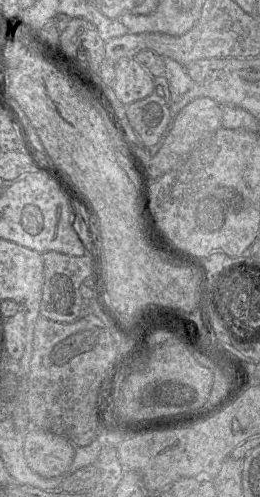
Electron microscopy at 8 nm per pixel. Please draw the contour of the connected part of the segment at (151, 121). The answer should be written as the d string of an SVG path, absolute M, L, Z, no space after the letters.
M163 76L154 78L154 83L155 90L151 95L126 106L128 121L146 147L151 147L160 141L170 121L171 98L168 81Z

